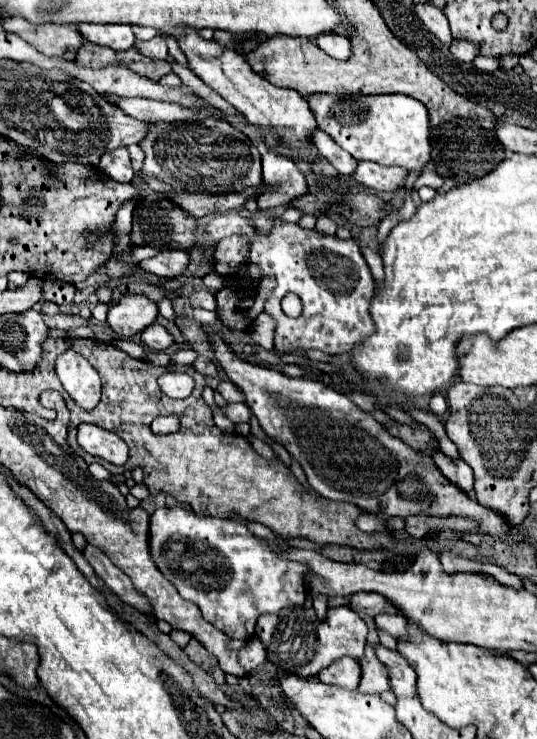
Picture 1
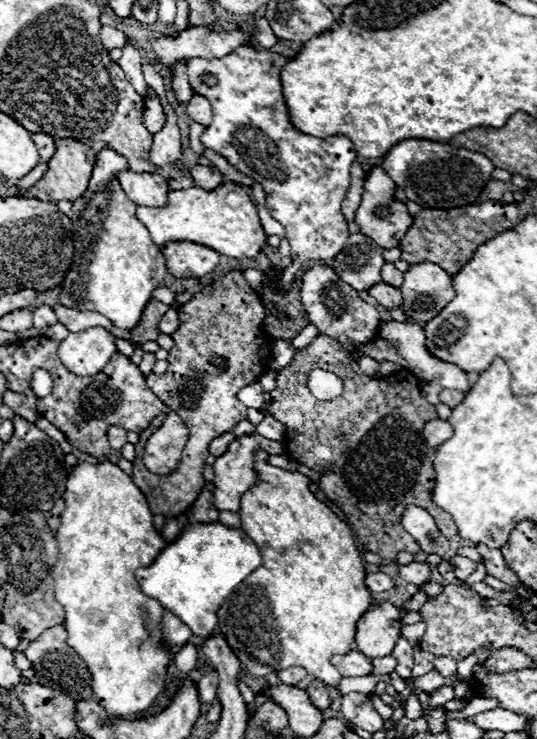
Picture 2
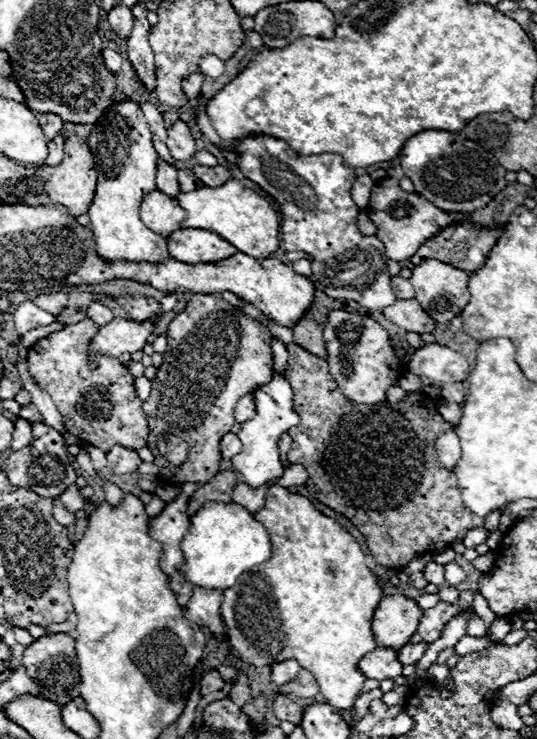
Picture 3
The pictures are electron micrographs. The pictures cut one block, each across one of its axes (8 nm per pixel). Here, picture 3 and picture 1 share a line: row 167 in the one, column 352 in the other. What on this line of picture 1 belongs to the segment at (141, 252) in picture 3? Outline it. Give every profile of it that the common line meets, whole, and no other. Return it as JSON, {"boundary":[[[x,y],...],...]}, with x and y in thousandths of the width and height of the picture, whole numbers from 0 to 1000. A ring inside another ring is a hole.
{"boundary":[[[588,127],[574,133],[592,173],[622,187],[629,198],[663,217],[700,217],[704,222],[782,230],[801,219],[801,154],[775,133],[752,127],[708,130],[615,130]]]}

